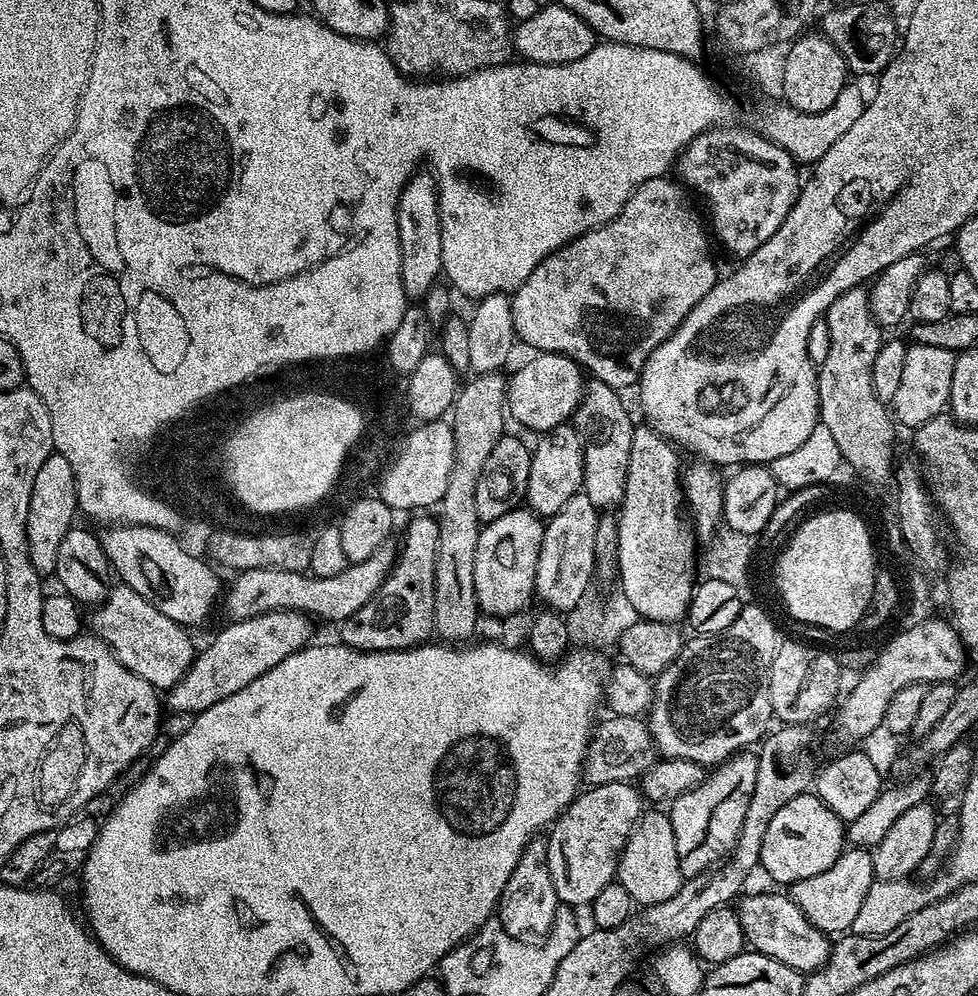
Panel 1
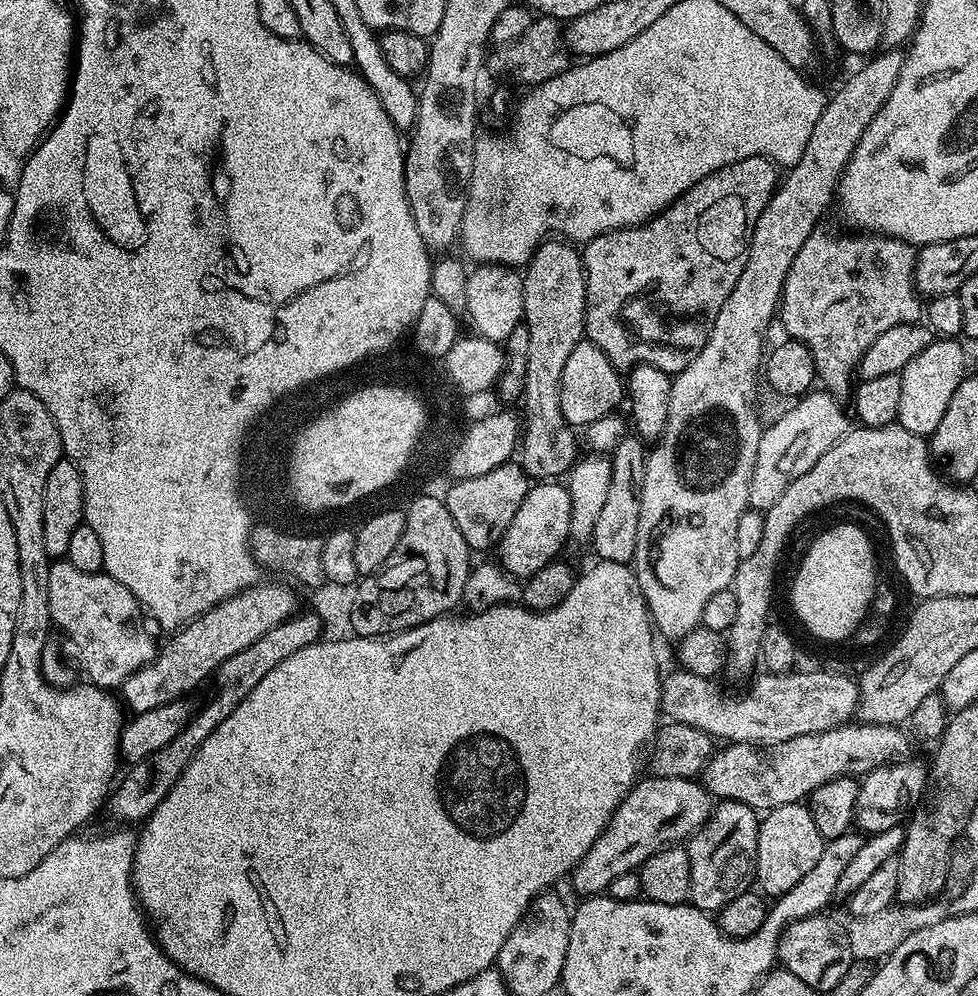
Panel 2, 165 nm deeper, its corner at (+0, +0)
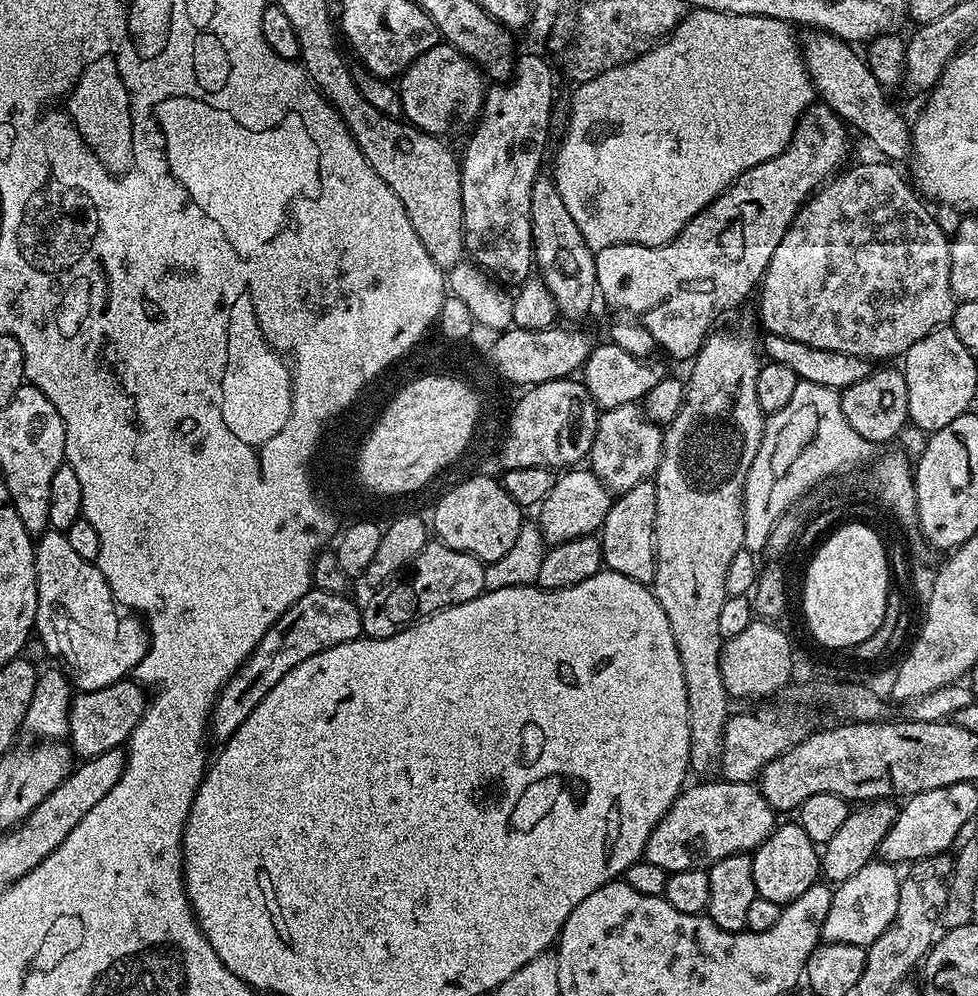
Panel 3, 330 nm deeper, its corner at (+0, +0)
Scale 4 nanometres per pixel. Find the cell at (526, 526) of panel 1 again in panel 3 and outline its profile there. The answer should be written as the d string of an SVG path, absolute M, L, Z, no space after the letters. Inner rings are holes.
M584 466L573 467L557 475L556 485L550 490L548 497L538 505L540 533L549 545L599 533L600 527L606 522L606 514L613 499L613 493L608 491L608 487L591 470Z

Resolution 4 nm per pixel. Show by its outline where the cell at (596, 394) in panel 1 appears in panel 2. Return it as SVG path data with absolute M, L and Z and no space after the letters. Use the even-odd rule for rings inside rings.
M625 434L618 442L618 446L611 452L610 459L612 461L610 490L607 492L606 502L598 514L598 522L594 522L594 534L590 547L597 552L600 560L631 565L638 542L640 495L648 461L645 441L635 434Z

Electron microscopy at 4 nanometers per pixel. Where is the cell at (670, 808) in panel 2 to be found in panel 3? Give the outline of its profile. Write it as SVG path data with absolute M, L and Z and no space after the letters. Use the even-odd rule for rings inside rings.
M723 778L704 780L696 783L700 784L696 784L694 786L689 785L688 787L685 787L684 791L680 793L679 798L676 799L675 802L672 804L671 810L668 811L666 815L664 815L662 819L659 820L658 826L656 826L651 832L650 838L647 840L647 846L644 848L644 858L654 863L654 866L659 866L670 874L677 872L678 870L709 868L713 866L713 864L716 864L718 861L720 861L722 858L755 851L757 848L760 847L760 844L765 841L766 838L771 834L778 822L775 809L772 809L769 806L769 803L766 802L763 794L761 794L759 790L759 787L755 783L736 783L730 782L729 780Z

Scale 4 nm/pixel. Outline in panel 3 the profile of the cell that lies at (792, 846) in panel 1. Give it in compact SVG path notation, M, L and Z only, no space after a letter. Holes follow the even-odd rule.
M798 822L777 823L771 834L760 844L760 847L751 853L751 857L757 896L770 898L770 902L781 906L789 904L805 890L810 890L810 886L817 883L818 877L821 875L821 853L818 851L818 845L808 837L806 830L802 830L802 826Z

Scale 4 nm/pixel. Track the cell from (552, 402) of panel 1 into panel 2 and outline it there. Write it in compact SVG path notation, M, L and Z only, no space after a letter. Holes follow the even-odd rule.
M587 338L574 346L570 358L566 361L564 380L560 383L560 406L567 424L587 426L598 422L598 418L611 416L626 396L626 384L621 369L616 368L598 346Z

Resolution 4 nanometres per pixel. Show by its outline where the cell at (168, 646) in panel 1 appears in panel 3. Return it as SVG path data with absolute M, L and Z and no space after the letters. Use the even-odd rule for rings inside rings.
M49 530L34 547L38 586L34 632L40 635L45 650L61 660L69 681L79 691L93 692L135 673L148 652L148 629L143 619L122 611L100 569L93 561L74 554L65 533Z

